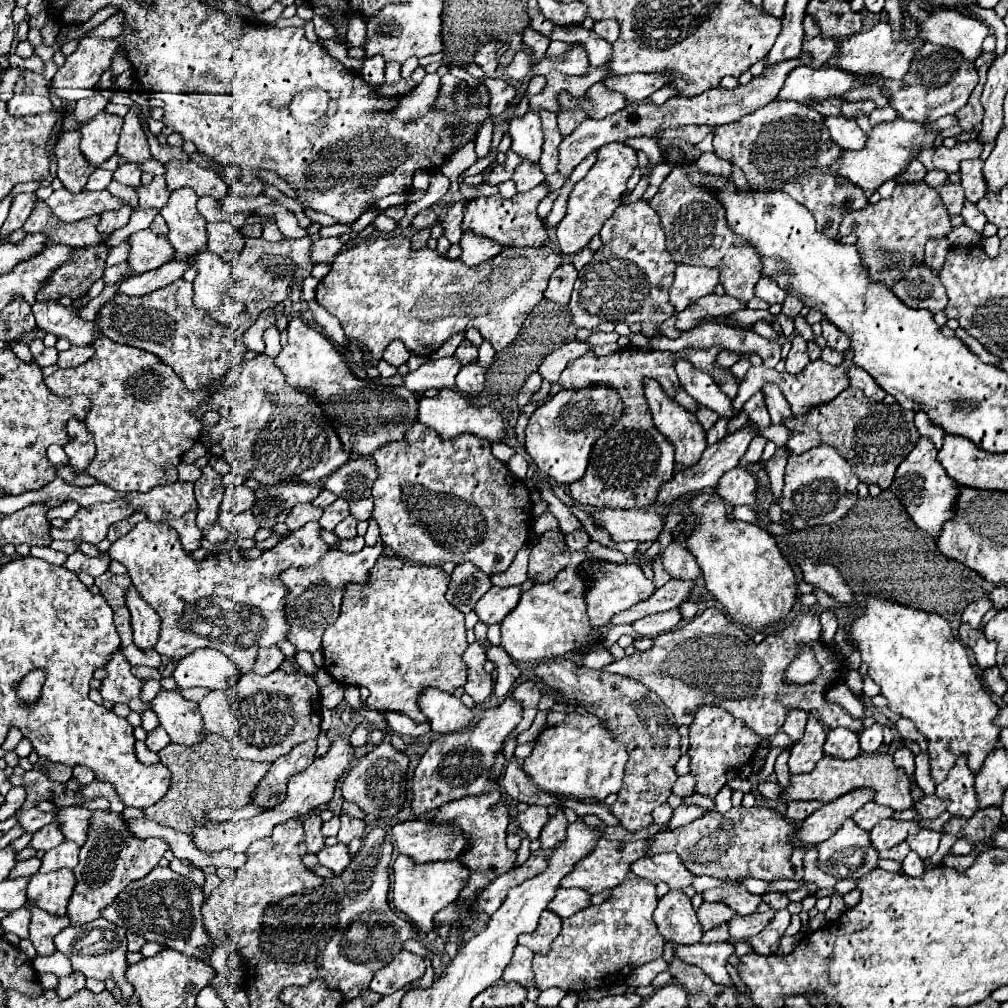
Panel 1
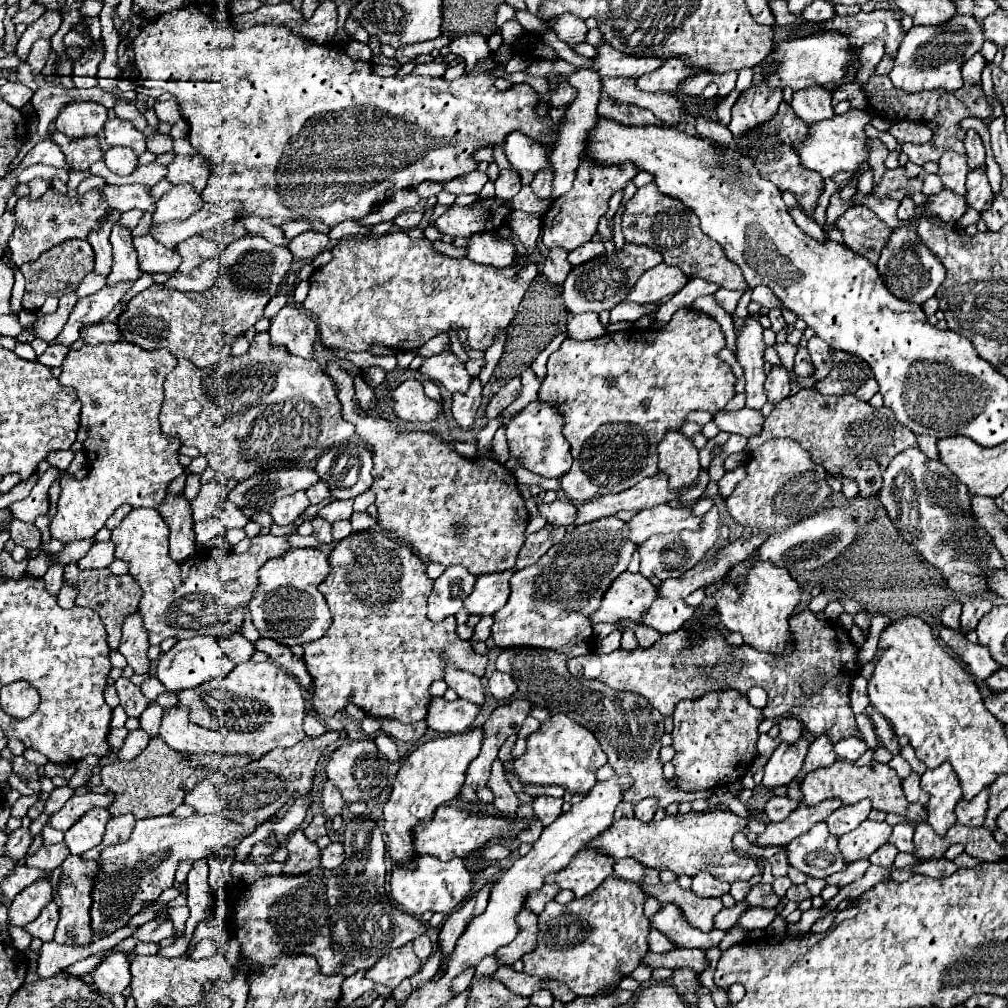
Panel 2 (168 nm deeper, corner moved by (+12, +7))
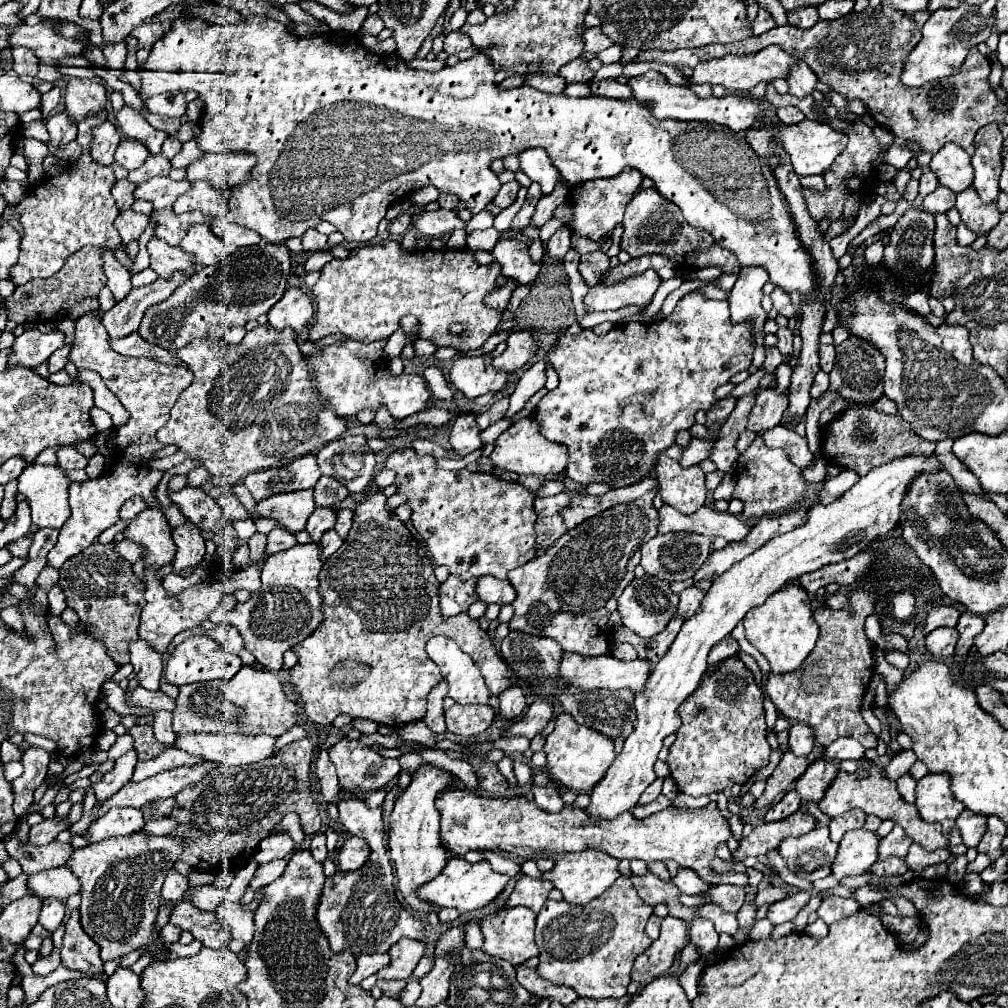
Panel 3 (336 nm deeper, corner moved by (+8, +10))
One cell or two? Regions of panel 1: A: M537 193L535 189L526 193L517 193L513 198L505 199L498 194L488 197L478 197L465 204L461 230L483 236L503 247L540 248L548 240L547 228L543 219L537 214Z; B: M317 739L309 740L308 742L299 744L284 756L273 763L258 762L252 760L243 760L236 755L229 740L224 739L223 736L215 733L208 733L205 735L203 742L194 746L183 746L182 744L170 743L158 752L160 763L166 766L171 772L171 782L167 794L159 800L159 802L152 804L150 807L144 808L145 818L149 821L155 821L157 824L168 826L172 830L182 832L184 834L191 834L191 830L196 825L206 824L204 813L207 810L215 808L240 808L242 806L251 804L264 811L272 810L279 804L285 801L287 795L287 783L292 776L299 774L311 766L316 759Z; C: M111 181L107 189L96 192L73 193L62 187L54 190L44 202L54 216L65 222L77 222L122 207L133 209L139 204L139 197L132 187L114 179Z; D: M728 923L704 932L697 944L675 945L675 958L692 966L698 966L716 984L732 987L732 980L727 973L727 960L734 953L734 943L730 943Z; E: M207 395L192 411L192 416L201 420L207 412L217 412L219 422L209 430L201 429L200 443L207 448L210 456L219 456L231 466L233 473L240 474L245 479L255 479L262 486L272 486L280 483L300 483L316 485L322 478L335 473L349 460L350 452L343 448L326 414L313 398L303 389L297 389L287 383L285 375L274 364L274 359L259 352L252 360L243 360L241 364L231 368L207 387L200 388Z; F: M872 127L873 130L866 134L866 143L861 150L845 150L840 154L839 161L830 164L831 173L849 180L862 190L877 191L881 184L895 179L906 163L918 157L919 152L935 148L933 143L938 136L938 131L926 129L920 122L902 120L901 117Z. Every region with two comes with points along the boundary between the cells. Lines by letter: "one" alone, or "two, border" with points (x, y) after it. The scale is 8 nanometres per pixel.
A: one
B: two, border (271, 763), (256, 784), (250, 803)
C: two, border (105, 189), (124, 199), (130, 206)
D: two, border (728, 941), (714, 942), (700, 942)
E: one
F: one

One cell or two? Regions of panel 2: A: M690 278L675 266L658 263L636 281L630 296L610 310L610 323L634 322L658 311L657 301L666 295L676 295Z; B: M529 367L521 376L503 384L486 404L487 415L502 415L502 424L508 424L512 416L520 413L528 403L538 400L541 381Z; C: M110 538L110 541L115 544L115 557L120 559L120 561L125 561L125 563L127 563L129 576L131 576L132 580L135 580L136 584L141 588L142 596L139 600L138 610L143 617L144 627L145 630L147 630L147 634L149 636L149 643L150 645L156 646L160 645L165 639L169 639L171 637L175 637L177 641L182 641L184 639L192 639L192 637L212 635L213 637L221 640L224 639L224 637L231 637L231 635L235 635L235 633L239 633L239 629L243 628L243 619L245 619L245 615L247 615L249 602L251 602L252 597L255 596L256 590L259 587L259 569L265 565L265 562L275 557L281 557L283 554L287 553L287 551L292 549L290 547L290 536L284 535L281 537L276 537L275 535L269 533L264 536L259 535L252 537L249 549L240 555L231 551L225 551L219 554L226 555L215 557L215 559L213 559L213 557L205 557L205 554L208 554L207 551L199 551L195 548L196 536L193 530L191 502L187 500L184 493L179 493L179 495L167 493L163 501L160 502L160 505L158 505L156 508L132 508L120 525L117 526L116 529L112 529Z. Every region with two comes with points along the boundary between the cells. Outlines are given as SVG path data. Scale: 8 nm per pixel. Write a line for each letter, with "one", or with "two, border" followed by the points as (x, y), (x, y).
A: two, border (626, 301), (632, 300), (639, 304), (646, 302), (656, 303)
B: two, border (520, 376), (521, 387), (518, 395), (501, 414)
C: two, border (156, 508), (169, 530), (168, 554), (174, 560), (179, 561), (196, 552)

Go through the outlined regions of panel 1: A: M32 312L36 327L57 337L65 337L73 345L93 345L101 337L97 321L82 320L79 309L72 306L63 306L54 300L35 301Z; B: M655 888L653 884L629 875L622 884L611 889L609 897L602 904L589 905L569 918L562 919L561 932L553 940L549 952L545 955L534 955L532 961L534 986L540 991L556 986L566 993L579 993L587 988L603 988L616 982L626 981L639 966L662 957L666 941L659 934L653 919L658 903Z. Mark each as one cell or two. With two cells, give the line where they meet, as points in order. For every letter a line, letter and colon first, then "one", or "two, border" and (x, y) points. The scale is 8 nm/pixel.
A: one
B: one

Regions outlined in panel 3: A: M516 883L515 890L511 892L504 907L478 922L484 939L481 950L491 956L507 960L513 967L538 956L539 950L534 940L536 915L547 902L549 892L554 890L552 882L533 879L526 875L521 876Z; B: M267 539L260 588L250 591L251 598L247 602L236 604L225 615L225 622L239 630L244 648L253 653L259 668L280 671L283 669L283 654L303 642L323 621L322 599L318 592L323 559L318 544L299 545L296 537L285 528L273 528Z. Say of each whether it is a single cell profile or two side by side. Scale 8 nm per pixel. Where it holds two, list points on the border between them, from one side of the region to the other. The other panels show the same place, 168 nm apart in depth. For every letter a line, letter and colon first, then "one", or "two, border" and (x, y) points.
A: two, border (503, 908), (522, 905), (529, 908), (535, 915)
B: two, border (298, 544), (282, 550), (266, 557)

